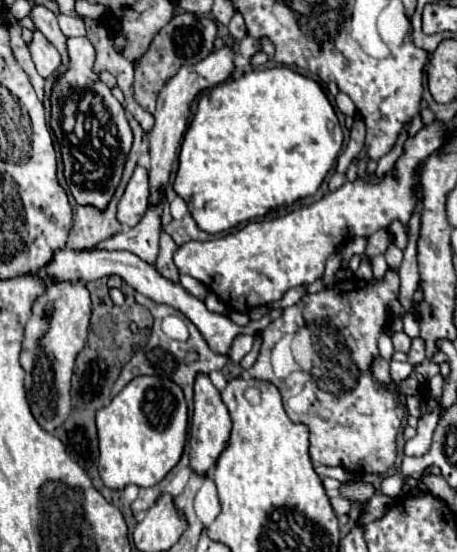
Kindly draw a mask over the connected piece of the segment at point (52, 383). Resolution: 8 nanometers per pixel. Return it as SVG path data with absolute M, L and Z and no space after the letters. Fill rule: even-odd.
M53 282L33 304L33 314L25 326L21 366L25 370L27 402L35 420L53 432L71 412L71 376L75 356L87 344L91 318L91 294L83 282Z

